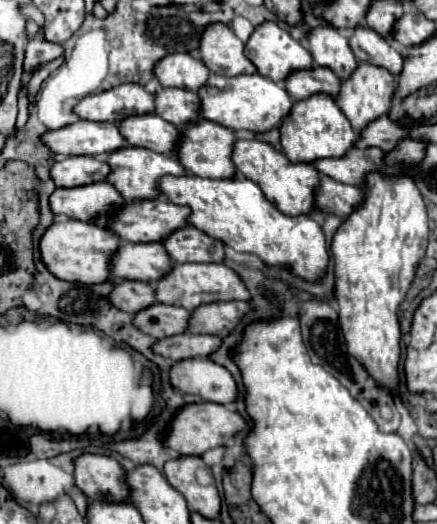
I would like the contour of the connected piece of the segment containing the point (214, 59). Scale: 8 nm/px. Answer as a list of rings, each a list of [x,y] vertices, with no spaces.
[[[210,24],[204,30],[200,40],[200,54],[210,72],[220,76],[256,72],[256,66],[244,54],[244,42],[226,24]]]

